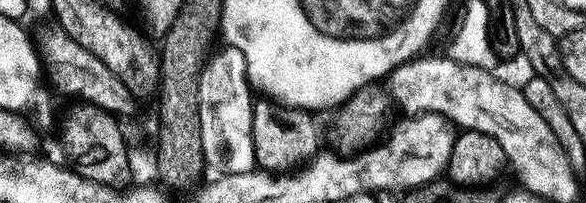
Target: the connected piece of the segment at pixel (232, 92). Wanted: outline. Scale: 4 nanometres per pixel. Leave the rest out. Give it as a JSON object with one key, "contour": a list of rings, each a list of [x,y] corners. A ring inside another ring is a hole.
{"contour":[[[229,44],[223,45],[223,50],[218,50],[214,55],[207,57],[201,64],[201,70],[199,72],[199,114],[200,114],[200,140],[203,141],[203,156],[205,158],[205,165],[210,170],[219,170],[219,175],[225,176],[228,174],[246,174],[250,170],[255,169],[256,163],[253,152],[253,136],[252,136],[252,108],[254,102],[250,94],[252,95],[252,87],[246,77],[246,65],[244,64],[244,52],[240,52]]]}

